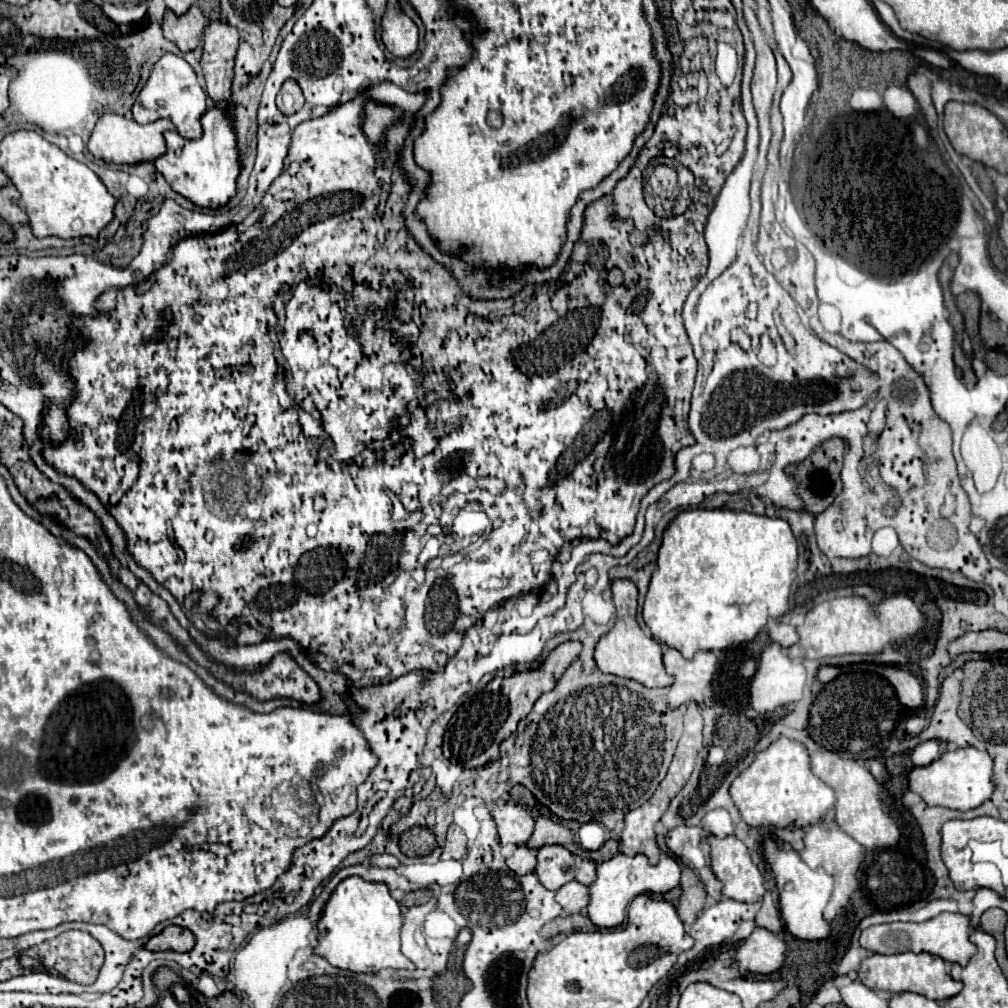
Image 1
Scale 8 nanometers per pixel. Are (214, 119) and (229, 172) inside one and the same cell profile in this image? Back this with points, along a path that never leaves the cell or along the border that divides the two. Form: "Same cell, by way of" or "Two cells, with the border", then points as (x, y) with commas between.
Same cell, by way of (219, 143)

